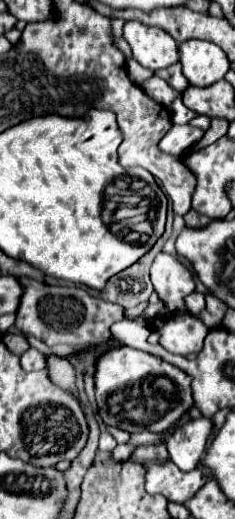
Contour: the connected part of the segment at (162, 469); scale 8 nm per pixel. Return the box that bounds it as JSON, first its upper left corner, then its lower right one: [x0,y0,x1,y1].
[145,461,207,503]

